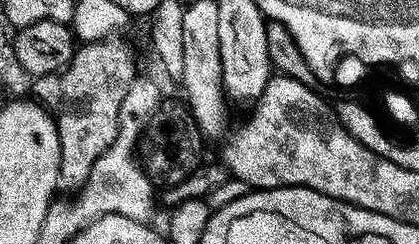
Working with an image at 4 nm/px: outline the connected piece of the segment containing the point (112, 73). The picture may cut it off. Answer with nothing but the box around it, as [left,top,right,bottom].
[34,39,137,194]

